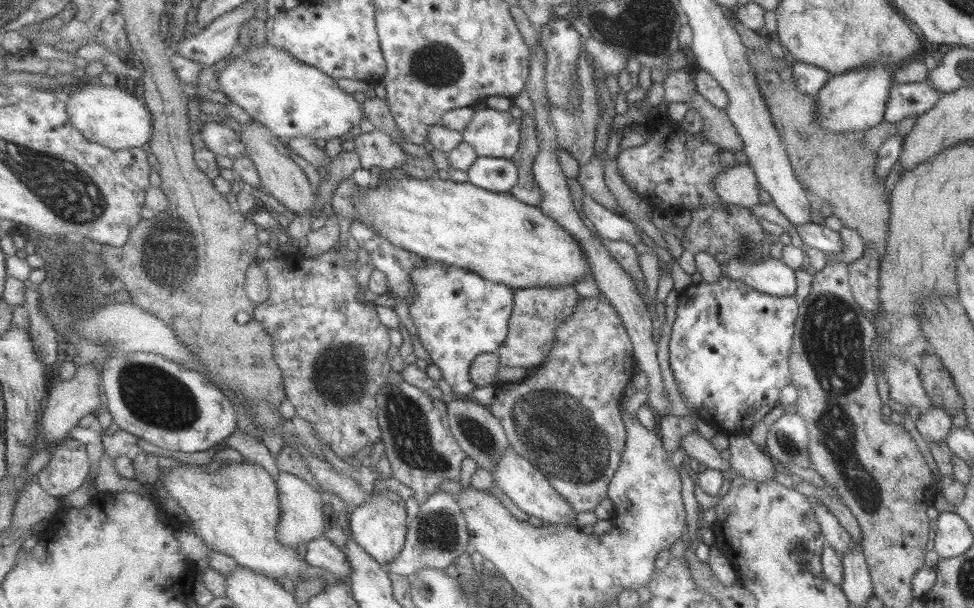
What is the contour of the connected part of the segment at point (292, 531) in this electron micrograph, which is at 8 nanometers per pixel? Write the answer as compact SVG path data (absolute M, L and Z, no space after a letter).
M281 472L277 482L283 506L282 520L279 523L279 542L285 546L296 547L323 537L326 531L325 524L327 524L325 510L323 510L323 503L327 500L326 494L321 494L319 490L309 486L305 480L289 472Z

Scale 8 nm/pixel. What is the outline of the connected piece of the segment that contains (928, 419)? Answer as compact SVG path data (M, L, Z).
M931 405L927 411L919 413L919 417L914 420L915 429L925 443L938 444L945 442L945 438L952 428L951 416L943 409Z

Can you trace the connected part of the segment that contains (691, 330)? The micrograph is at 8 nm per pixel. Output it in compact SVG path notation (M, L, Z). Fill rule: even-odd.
M717 278L715 282L703 282L702 280L697 284L690 283L685 286L679 293L677 293L677 310L675 321L671 330L671 338L668 343L668 364L670 365L672 376L677 385L679 394L684 396L684 399L691 404L697 416L714 426L717 433L721 434L725 431L724 436L728 437L739 433L748 433L754 424L765 416L777 403L779 390L785 385L790 384L790 371L788 366L790 347L792 346L792 337L794 334L794 323L798 316L799 303L798 300L792 297L773 297L767 295L753 288L749 288L747 284L739 280L731 280L731 278Z

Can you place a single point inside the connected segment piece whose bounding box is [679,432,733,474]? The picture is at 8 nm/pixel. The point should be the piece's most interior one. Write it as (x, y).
(693, 445)

